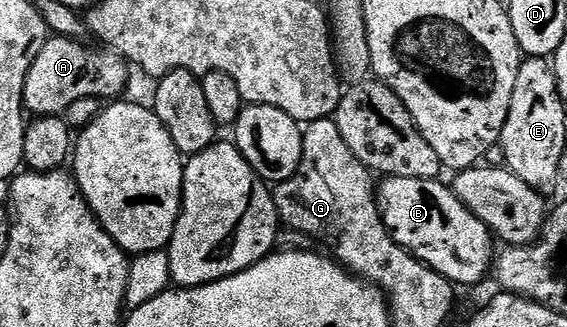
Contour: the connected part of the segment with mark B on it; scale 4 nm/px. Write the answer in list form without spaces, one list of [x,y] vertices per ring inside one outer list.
[[[388,176],[383,182],[384,184],[380,183],[378,185],[377,199],[381,205],[387,230],[401,247],[406,248],[408,252],[412,252],[417,259],[422,260],[434,272],[439,272],[456,286],[479,284],[486,278],[487,272],[489,276],[493,268],[493,261],[497,256],[496,241],[493,239],[493,234],[485,226],[485,222],[481,222],[481,218],[477,218],[477,214],[470,212],[455,197],[454,191],[448,185],[446,188],[442,184],[442,179],[422,180],[421,178]]]

